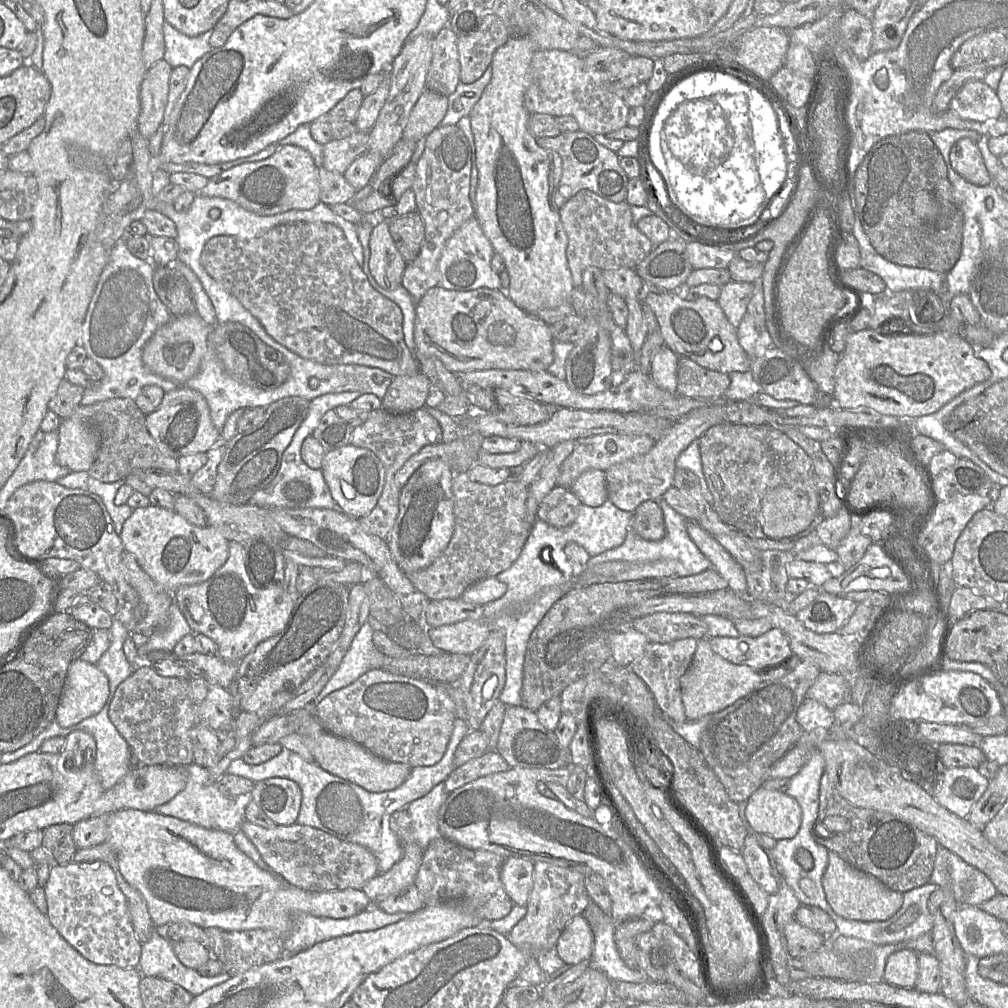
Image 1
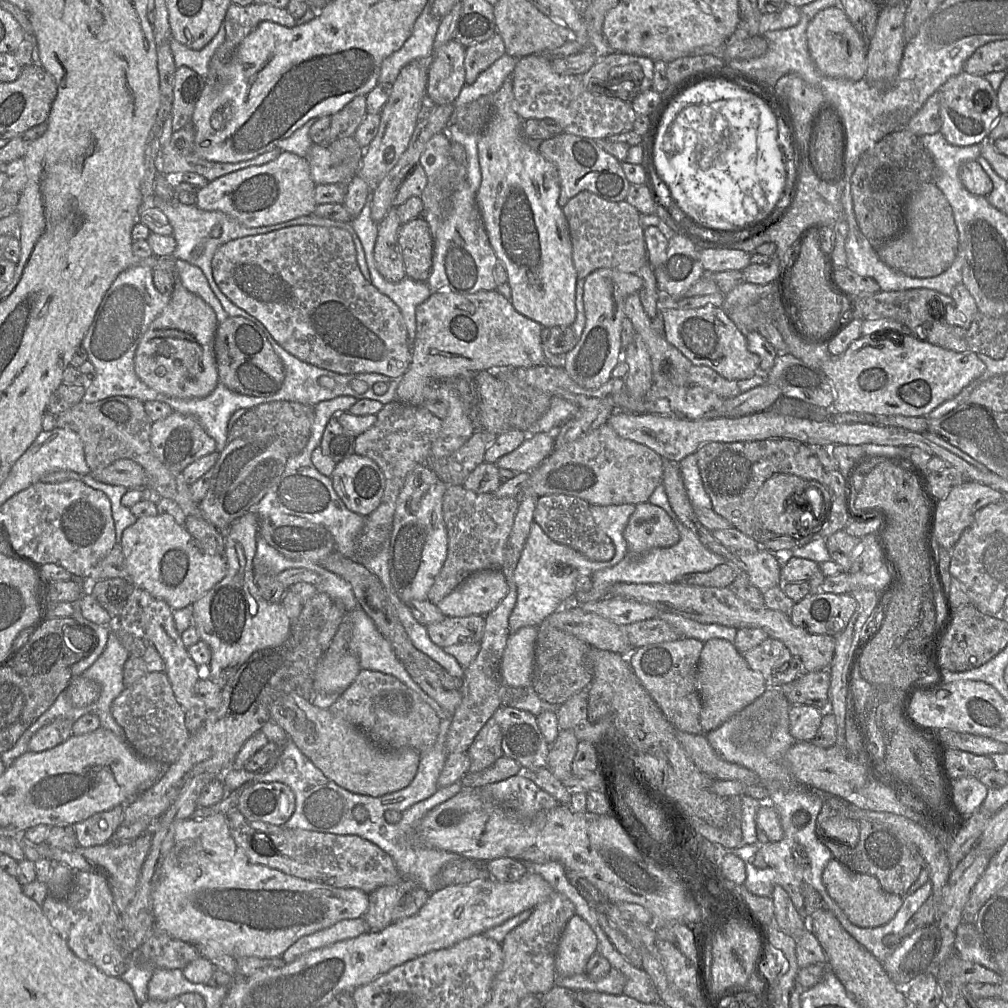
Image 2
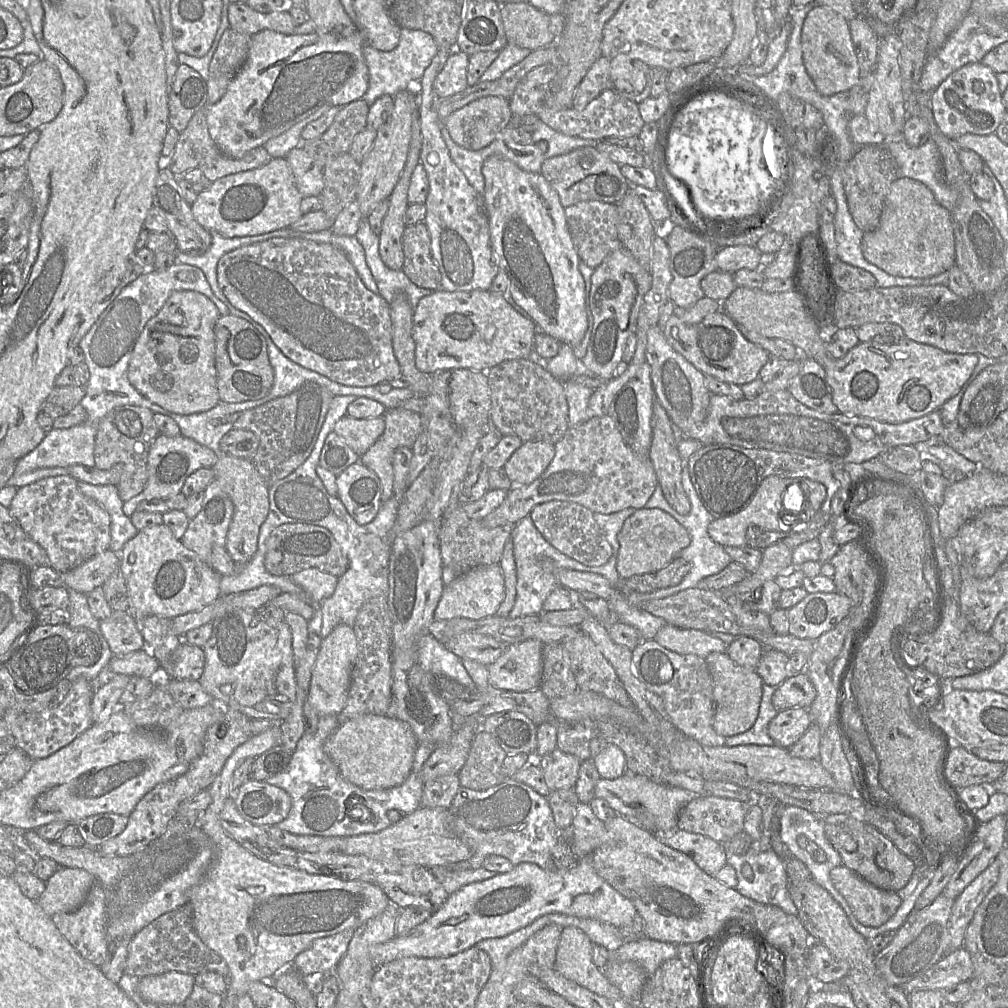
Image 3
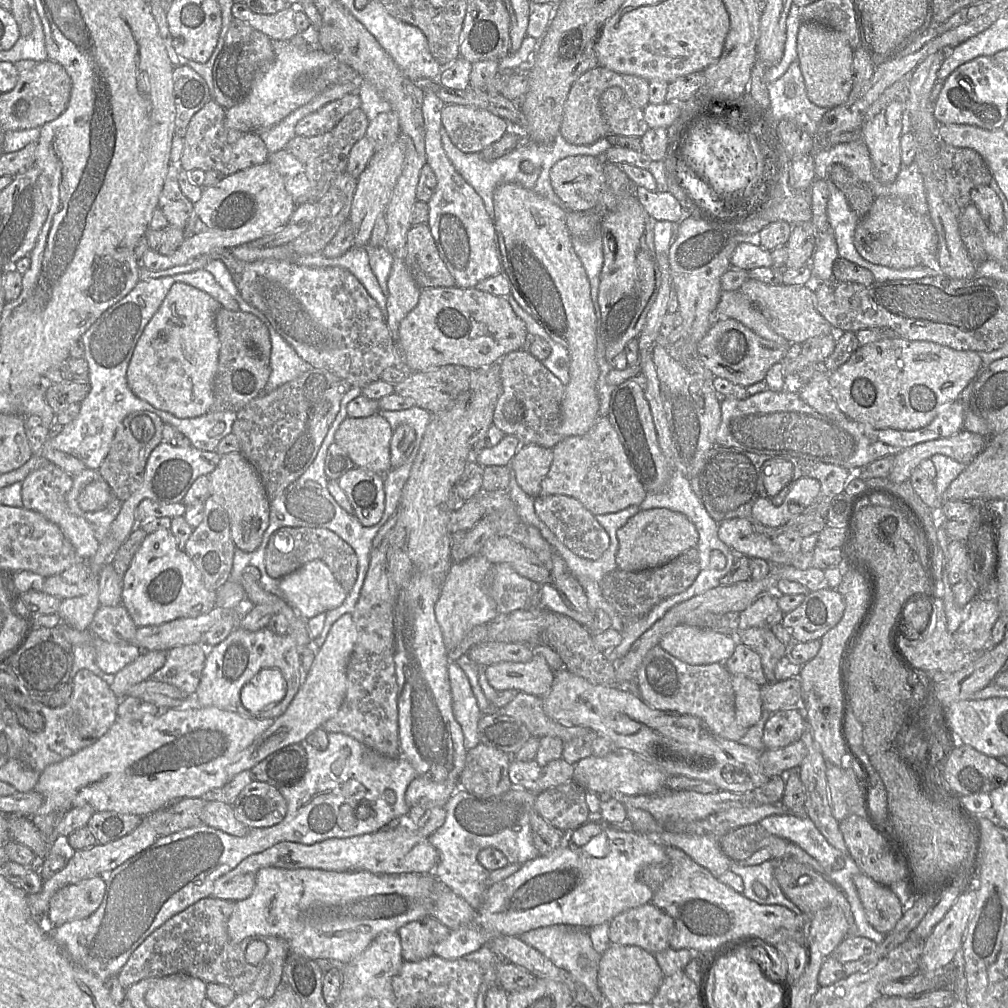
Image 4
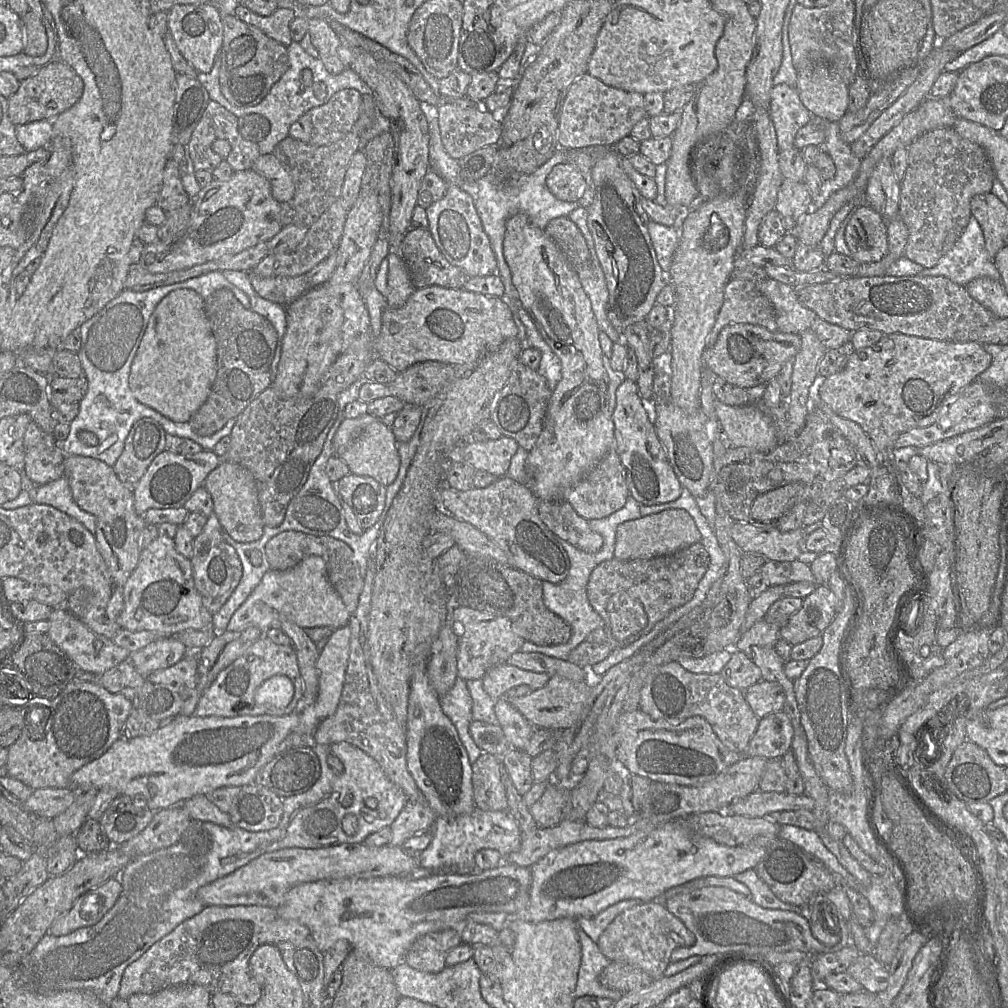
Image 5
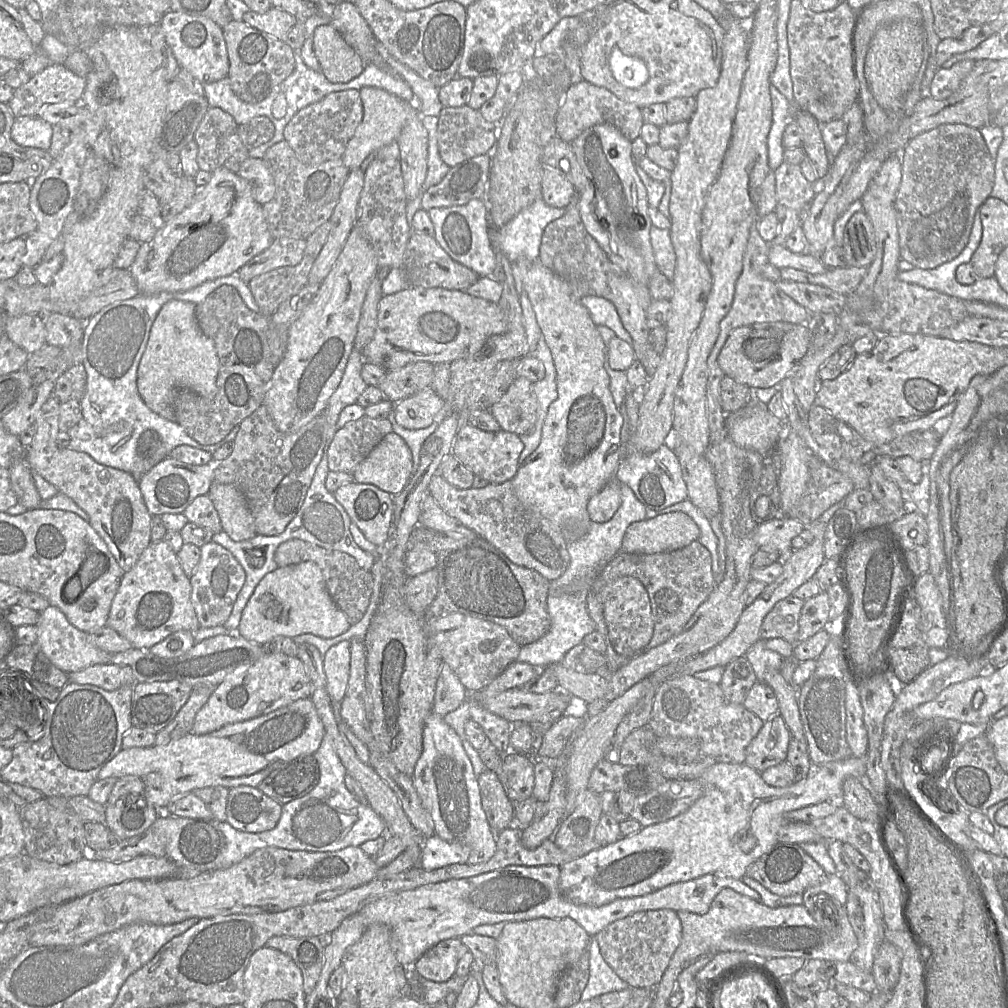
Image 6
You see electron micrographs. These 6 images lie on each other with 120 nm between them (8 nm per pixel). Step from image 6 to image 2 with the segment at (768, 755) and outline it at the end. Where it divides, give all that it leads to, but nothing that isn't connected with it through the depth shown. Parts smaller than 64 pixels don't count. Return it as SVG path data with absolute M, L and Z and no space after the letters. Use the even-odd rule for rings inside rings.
M795 704L788 711L790 734L797 742L811 741L816 735L823 710L812 705Z

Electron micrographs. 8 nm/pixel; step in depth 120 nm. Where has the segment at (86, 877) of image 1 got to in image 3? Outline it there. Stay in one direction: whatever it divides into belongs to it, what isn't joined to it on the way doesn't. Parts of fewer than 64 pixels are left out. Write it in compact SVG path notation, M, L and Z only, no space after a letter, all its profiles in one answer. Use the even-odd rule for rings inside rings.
M100 884L93 885L85 901L77 910L54 914L51 919L62 936L84 959L97 967L102 966L108 951L108 940L106 935L106 893Z

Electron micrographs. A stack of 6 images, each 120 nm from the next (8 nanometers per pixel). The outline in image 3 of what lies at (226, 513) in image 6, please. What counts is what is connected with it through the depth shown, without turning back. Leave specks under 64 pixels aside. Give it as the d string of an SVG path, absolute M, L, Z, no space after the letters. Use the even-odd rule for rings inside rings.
M222 454L212 467L217 479L234 505L234 513L227 533L226 549L237 564L247 563L258 549L260 527L269 511L268 487L251 460Z

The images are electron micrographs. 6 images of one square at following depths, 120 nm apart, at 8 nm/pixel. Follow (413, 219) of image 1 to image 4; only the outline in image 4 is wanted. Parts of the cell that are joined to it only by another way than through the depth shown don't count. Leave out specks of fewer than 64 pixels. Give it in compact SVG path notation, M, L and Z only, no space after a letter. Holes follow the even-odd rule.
M427 224L412 226L408 231L404 262L420 289L456 286L454 278L439 256Z

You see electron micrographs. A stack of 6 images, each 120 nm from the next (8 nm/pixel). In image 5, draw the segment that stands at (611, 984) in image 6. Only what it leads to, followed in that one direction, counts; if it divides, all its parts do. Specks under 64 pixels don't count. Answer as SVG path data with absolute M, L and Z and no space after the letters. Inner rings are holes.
M581 928L578 929L582 959L575 988L575 998L596 996L609 998L617 1002L622 998L620 991L607 988L599 982L599 975L610 964L610 960L602 953L598 942L594 942Z

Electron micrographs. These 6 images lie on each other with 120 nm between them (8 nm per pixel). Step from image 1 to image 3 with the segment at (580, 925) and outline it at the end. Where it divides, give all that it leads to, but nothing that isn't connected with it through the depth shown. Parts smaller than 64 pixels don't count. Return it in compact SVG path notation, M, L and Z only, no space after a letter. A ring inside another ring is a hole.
M579 928L563 929L558 945L555 969L565 978L609 999L625 999L593 961L590 938Z

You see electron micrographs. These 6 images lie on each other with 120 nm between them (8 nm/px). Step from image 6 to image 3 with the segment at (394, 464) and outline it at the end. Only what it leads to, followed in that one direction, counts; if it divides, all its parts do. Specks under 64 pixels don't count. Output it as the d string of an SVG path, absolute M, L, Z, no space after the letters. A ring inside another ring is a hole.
M341 417L333 431L360 457L382 435L385 429L383 417L356 419Z

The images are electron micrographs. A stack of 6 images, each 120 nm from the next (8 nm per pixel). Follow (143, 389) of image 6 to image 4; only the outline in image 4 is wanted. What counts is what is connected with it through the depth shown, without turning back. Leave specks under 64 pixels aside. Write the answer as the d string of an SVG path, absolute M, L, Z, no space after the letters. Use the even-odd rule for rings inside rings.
M175 282L160 307L145 326L129 361L126 378L130 390L153 407L177 418L206 414L214 402L214 381L218 368L220 341L215 317L221 304L207 292L186 283Z

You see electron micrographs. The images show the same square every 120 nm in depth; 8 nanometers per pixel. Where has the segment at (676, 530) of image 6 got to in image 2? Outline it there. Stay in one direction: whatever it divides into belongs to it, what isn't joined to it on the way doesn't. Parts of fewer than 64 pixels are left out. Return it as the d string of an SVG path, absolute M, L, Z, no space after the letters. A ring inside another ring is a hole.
M648 501L635 506L623 531L627 554L639 556L654 548L677 544L680 533L664 509Z

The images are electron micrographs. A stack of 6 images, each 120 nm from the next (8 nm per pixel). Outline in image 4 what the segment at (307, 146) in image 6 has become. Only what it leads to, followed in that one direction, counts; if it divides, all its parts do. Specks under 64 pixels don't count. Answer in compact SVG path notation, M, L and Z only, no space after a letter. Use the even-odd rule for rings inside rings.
M347 94L301 119L295 126L296 136L314 137L331 131L354 109L361 108L358 94Z

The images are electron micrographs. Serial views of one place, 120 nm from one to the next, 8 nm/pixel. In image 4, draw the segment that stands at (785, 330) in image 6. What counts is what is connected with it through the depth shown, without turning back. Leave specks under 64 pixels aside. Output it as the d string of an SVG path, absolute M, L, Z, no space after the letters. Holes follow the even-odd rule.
M720 319L697 344L697 354L715 376L746 388L765 380L768 370L783 359L788 348L760 337L735 319Z

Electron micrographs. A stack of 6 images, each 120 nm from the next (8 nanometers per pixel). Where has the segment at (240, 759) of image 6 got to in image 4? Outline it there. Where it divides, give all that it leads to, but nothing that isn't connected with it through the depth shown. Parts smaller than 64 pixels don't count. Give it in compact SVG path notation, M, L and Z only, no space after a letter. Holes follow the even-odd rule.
M186 707L162 709L157 716L146 716L139 721L119 718L92 745L45 768L39 775L35 791L42 794L44 803L32 817L36 821L52 812L66 812L89 805L95 812L115 811L147 816L182 798L205 797L207 793L225 786L227 767L235 756L247 748L274 722L272 718L248 718L217 707Z

